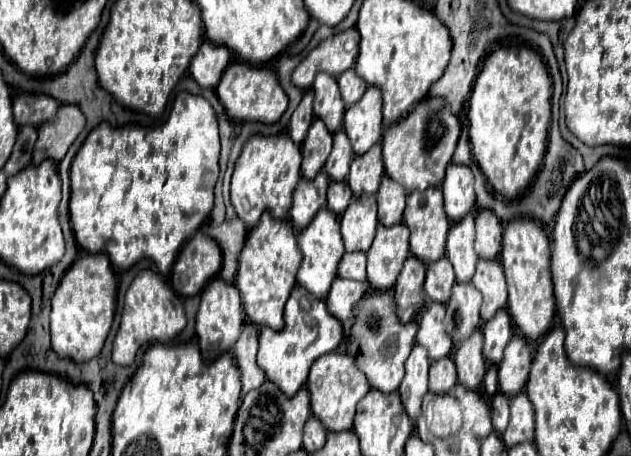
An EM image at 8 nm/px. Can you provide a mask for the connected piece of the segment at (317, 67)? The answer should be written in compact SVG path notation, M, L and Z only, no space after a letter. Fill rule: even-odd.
M355 28L335 34L323 40L317 48L313 48L309 56L295 68L293 84L297 88L307 90L313 86L313 78L317 72L327 72L337 78L355 64L357 54L359 54L359 32Z

